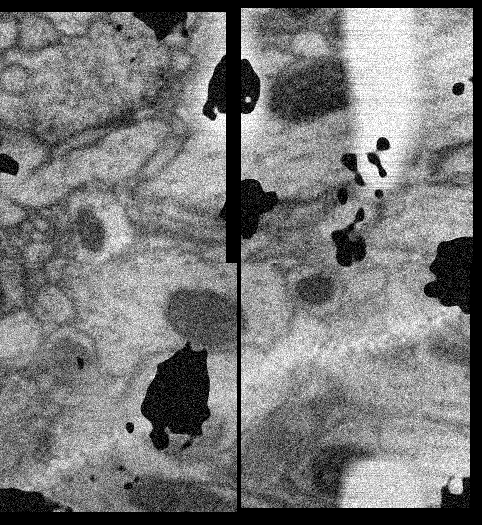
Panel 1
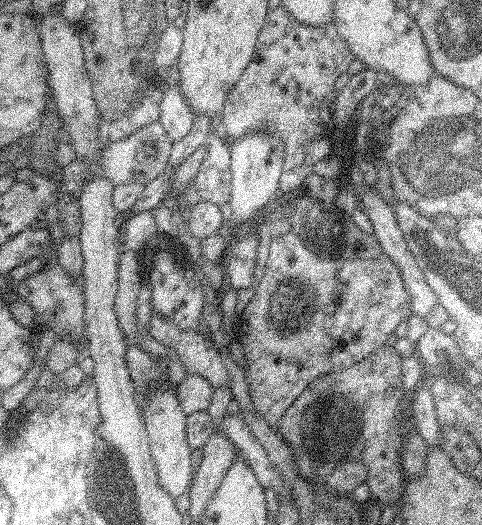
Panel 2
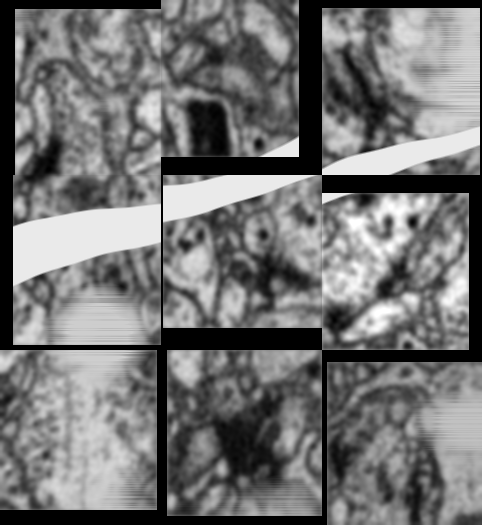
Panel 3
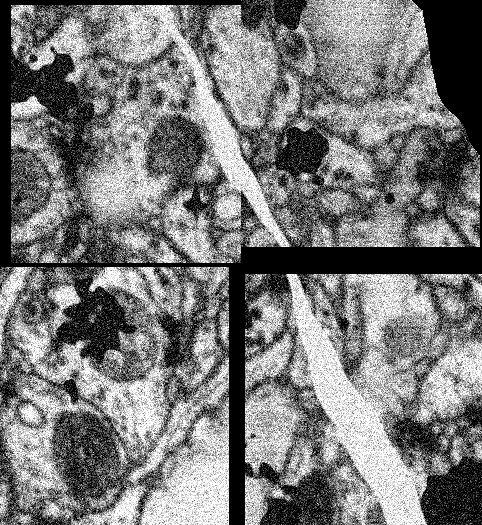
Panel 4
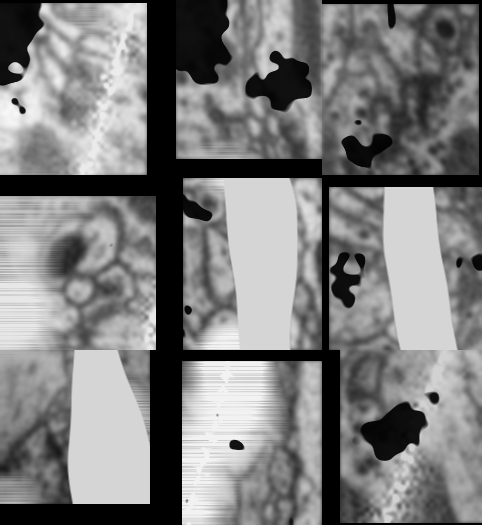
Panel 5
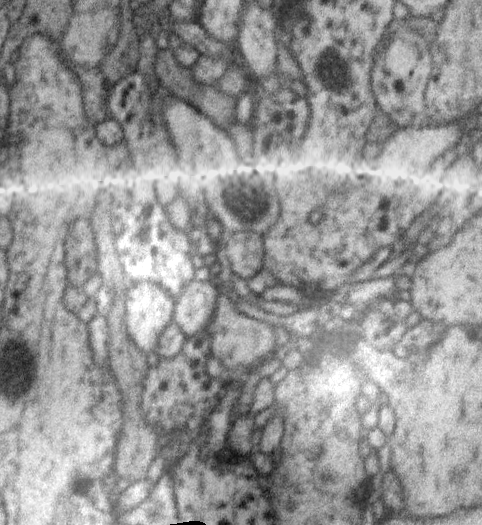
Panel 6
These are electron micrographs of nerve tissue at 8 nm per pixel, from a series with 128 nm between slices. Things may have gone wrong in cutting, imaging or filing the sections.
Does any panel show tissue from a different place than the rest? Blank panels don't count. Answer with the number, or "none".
1

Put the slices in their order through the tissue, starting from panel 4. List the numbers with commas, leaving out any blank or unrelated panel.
4, 2, 3, 6, 5

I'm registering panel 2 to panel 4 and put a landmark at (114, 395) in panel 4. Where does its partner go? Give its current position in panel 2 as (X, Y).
(302, 368)

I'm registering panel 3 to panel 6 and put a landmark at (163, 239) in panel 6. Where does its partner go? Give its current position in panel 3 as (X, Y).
(180, 239)

